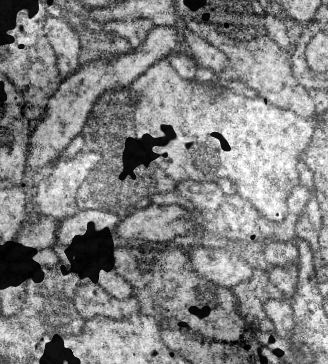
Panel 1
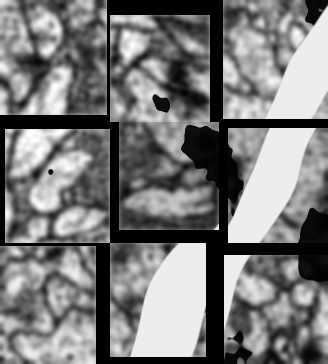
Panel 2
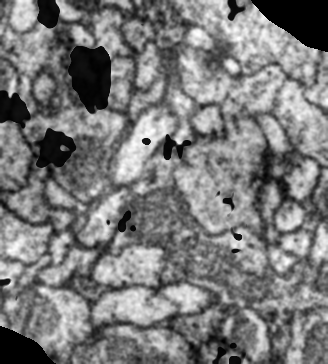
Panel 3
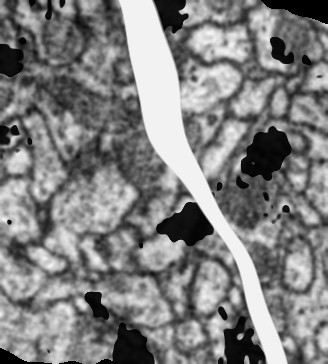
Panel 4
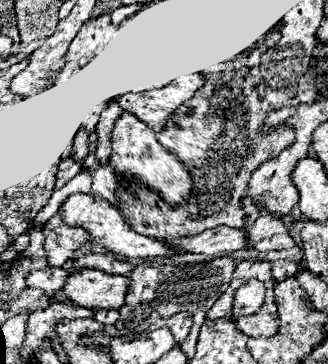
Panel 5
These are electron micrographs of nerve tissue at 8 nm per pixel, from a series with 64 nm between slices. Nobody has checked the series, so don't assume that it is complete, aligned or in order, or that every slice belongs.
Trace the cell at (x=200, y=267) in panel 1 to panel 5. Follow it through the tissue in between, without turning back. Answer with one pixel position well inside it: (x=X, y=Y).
(x=93, y=289)

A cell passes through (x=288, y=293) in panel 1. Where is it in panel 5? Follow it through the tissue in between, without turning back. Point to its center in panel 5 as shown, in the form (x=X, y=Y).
(x=49, y=281)

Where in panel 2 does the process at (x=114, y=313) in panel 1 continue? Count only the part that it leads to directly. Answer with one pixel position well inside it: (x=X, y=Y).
(x=60, y=295)

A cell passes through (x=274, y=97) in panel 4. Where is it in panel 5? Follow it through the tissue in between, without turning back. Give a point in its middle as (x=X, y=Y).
(x=281, y=269)

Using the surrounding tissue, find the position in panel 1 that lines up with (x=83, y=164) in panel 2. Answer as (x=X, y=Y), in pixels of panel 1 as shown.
(x=92, y=163)

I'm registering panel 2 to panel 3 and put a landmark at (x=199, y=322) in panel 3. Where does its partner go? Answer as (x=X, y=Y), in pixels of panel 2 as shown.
(x=34, y=77)

